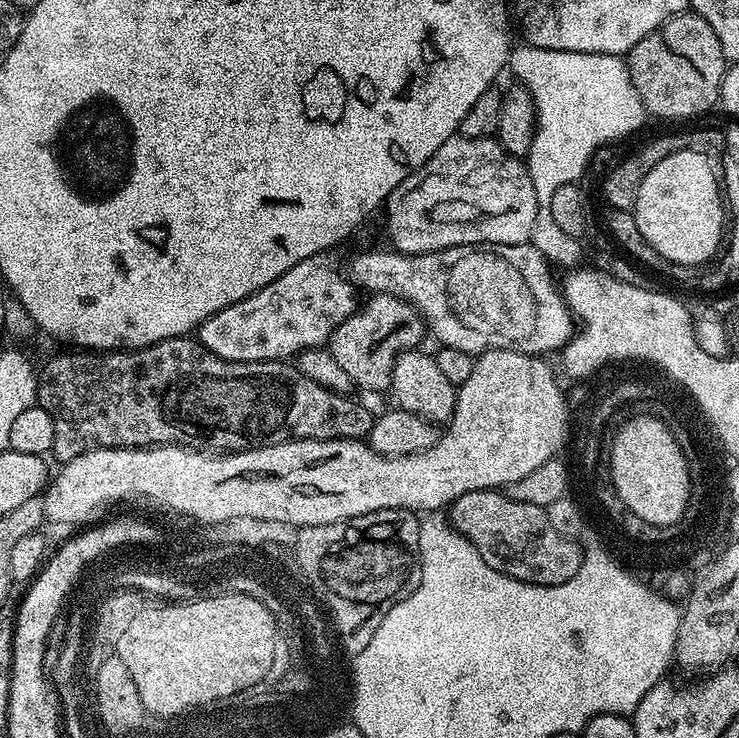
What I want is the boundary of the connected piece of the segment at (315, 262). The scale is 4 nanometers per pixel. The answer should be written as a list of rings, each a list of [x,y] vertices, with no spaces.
[[[324,254],[306,258],[298,262],[298,266],[286,270],[286,274],[282,274],[282,278],[278,278],[270,286],[258,290],[242,302],[234,302],[234,306],[226,306],[226,310],[218,310],[218,314],[214,314],[205,324],[200,325],[200,345],[218,354],[218,358],[226,358],[230,362],[287,361],[308,348],[327,345],[337,326],[346,322],[346,318],[350,318],[350,314],[358,310],[358,290],[351,279],[346,278],[345,273],[343,276],[328,258]]]

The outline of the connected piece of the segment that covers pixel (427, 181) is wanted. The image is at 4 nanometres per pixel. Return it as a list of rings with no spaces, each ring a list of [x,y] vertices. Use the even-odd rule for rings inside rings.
[[[459,134],[451,136],[432,157],[406,177],[383,205],[384,232],[393,249],[398,252],[426,254],[463,244],[520,245],[532,239],[540,203],[530,182],[528,165],[521,157],[511,156],[495,138],[471,140]]]

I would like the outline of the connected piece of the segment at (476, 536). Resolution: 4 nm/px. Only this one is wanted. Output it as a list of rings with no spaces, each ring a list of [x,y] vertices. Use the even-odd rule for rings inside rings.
[[[489,490],[486,492],[471,492],[462,494],[447,509],[447,519],[456,531],[461,532],[468,541],[482,554],[482,558],[494,570],[502,574],[512,576],[527,584],[541,584],[542,586],[554,586],[574,578],[578,574],[582,549],[576,545],[577,541],[571,536],[558,534],[554,526],[550,526],[550,518],[547,511],[538,506],[530,506],[530,502],[514,502],[503,491]]]

